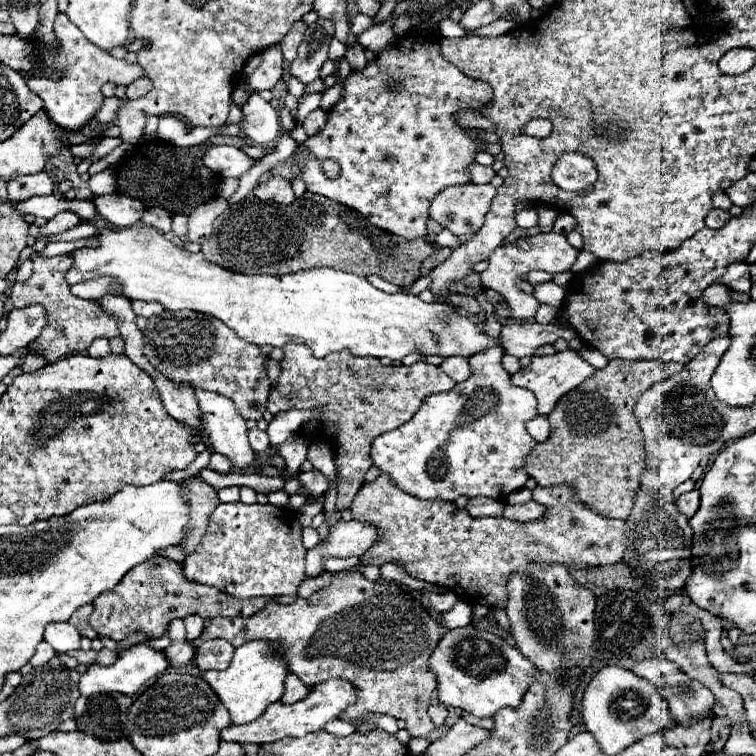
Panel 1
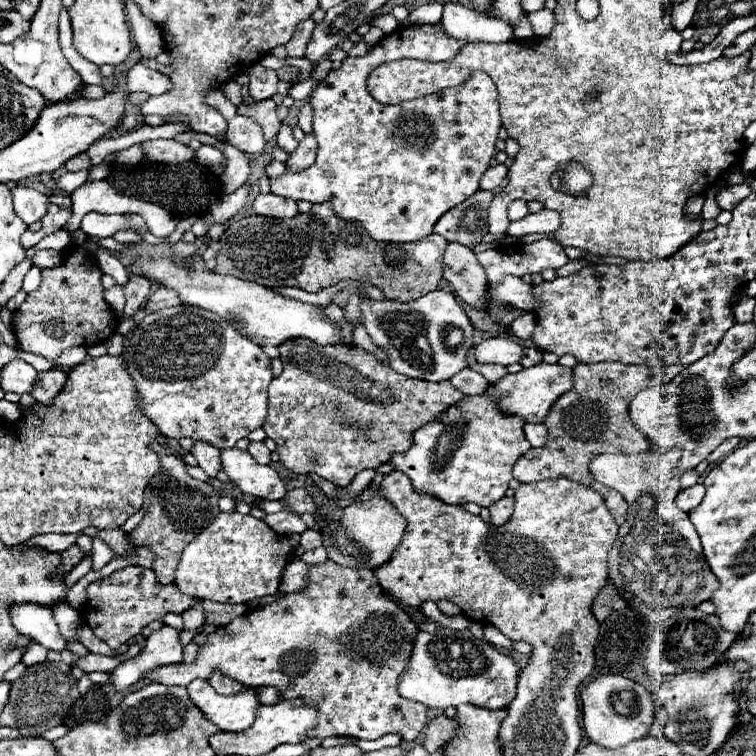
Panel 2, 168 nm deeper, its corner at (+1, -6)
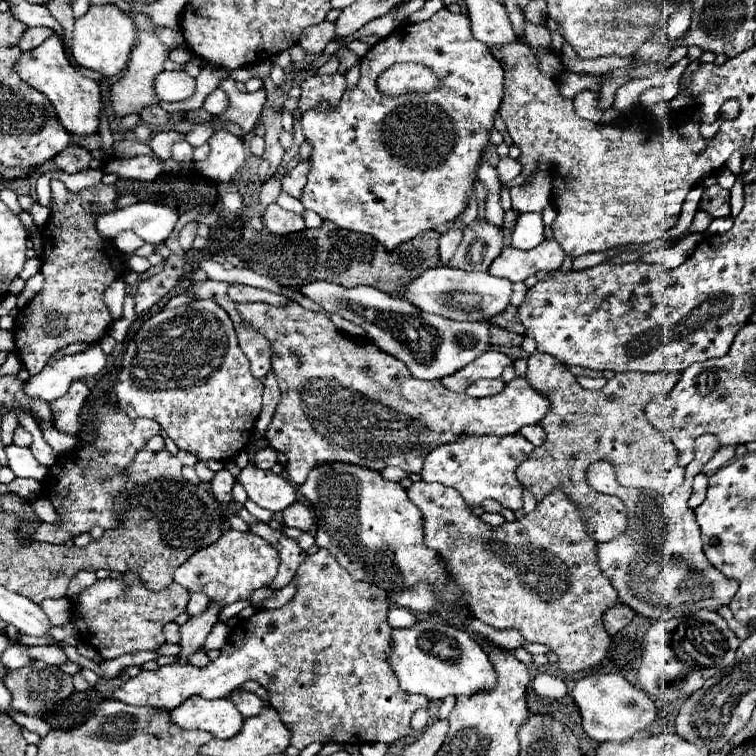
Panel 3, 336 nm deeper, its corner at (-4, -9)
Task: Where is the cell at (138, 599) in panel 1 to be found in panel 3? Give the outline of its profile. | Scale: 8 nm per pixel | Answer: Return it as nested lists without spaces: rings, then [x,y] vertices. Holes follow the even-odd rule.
[[[125,573],[121,581],[111,577],[97,579],[95,585],[81,589],[73,603],[71,625],[79,631],[79,639],[97,649],[103,659],[115,659],[135,651],[157,651],[165,643],[163,625],[175,621],[187,603],[189,591],[177,583],[161,591],[149,591],[143,589],[137,575]]]

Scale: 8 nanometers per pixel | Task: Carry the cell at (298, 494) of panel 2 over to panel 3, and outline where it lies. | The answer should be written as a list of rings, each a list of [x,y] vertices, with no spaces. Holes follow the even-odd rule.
[[[297,501],[283,511],[283,523],[287,527],[297,527],[301,531],[309,531],[313,525],[313,517],[311,517],[311,511],[303,503]]]

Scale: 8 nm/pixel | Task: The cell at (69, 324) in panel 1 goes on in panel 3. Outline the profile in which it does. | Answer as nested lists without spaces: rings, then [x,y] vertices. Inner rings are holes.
[[[55,179],[51,181],[51,197],[53,197],[53,205],[51,205],[51,217],[47,221],[47,225],[43,227],[43,257],[41,257],[41,273],[45,277],[43,289],[23,307],[19,309],[17,317],[15,317],[15,327],[13,327],[13,339],[15,339],[15,353],[19,355],[23,367],[29,371],[29,375],[37,375],[47,361],[51,359],[51,355],[71,343],[77,341],[85,341],[85,343],[97,343],[111,327],[113,317],[103,301],[103,293],[105,289],[119,277],[123,277],[125,265],[123,265],[123,253],[117,251],[117,247],[113,245],[111,239],[99,235],[97,227],[95,227],[95,219],[103,213],[111,213],[115,211],[115,201],[117,201],[117,191],[113,185],[105,185],[99,183],[91,189],[83,189],[79,193],[71,193],[67,191],[67,187],[63,185],[63,181]],[[91,205],[97,207],[97,211],[91,209]]]

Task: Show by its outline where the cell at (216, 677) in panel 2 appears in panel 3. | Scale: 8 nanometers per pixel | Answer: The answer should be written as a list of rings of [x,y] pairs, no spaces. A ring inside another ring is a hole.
[[[235,691],[229,699],[233,701],[233,705],[239,709],[243,717],[255,717],[265,707],[265,701],[261,697],[257,697],[255,693],[247,693],[247,691]]]

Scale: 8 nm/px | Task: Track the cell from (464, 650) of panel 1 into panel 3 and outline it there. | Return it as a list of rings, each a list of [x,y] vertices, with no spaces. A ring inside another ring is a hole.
[[[421,619],[411,627],[393,629],[387,661],[407,693],[427,695],[431,701],[447,695],[473,695],[495,685],[495,669],[487,653],[465,631],[433,619]]]

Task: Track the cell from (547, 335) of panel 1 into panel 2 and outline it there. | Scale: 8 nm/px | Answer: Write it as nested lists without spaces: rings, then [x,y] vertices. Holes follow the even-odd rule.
[[[508,336],[486,338],[476,346],[476,360],[480,364],[516,364],[522,358],[522,344]]]

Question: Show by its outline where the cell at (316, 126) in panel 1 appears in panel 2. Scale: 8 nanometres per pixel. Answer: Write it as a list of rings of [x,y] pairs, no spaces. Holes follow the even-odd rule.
[[[306,134],[304,140],[300,140],[296,152],[288,158],[286,166],[292,170],[302,170],[314,164],[314,158],[316,158],[316,140],[312,134]]]

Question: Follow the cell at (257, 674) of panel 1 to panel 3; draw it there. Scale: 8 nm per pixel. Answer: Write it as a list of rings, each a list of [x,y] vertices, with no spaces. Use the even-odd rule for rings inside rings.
[[[191,697],[171,711],[171,723],[181,729],[201,729],[217,739],[231,739],[243,727],[243,717],[229,699],[207,701],[203,697]]]

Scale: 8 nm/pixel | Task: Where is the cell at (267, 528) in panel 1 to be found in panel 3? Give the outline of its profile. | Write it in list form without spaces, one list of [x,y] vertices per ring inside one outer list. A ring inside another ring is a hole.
[[[231,529],[227,535],[219,537],[213,545],[191,555],[177,571],[175,581],[187,591],[203,591],[211,601],[229,605],[235,601],[247,601],[251,593],[259,587],[267,587],[277,575],[279,557],[277,551],[261,537],[251,531],[241,533]]]

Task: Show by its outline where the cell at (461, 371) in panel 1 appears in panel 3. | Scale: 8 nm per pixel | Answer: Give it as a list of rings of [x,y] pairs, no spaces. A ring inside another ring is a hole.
[[[501,377],[499,379],[479,379],[471,387],[467,387],[467,393],[471,397],[489,397],[489,395],[501,393],[503,387],[505,387],[505,381]]]

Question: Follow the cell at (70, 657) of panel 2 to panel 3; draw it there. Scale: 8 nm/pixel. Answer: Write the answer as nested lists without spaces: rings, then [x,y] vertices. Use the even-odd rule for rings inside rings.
[[[47,645],[47,647],[29,647],[27,649],[27,655],[31,659],[39,659],[39,661],[45,661],[49,665],[61,665],[67,661],[65,653],[57,647],[57,645]]]

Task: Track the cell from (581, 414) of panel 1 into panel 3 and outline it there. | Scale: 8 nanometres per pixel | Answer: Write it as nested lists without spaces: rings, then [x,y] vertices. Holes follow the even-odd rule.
[[[535,351],[529,357],[525,381],[549,399],[549,411],[539,423],[547,433],[547,439],[517,467],[519,483],[523,483],[523,487],[529,489],[537,501],[541,501],[553,489],[565,491],[565,495],[577,503],[581,517],[587,521],[587,533],[591,539],[609,541],[611,537],[621,535],[627,529],[623,503],[615,497],[593,491],[587,485],[585,471],[595,461],[629,461],[631,467],[639,465],[641,469],[665,465],[655,461],[671,461],[669,489],[679,487],[685,471],[677,461],[679,453],[671,439],[663,439],[663,435],[645,417],[647,403],[669,393],[679,377],[679,373],[617,373],[603,389],[587,391],[553,355]]]

